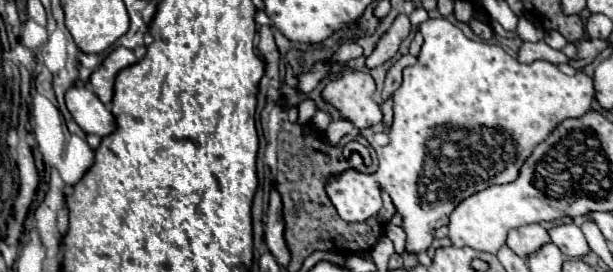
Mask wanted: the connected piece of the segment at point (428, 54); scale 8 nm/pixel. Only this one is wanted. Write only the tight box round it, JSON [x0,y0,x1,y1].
[326,17,595,251]

